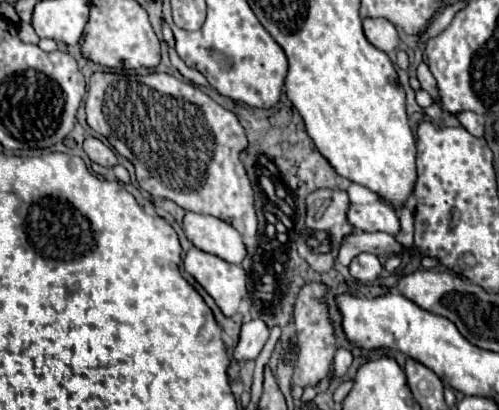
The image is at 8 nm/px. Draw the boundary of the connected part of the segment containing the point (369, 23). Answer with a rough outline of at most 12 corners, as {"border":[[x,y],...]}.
{"border":[[365,19],[367,41],[385,53],[399,45],[387,19]]}

